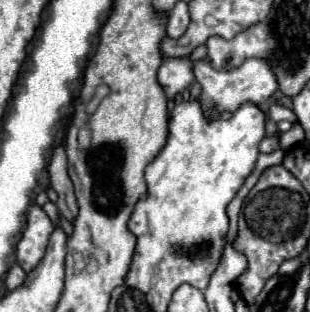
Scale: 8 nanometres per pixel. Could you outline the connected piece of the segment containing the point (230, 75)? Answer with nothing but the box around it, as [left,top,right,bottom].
[193,58,277,120]

